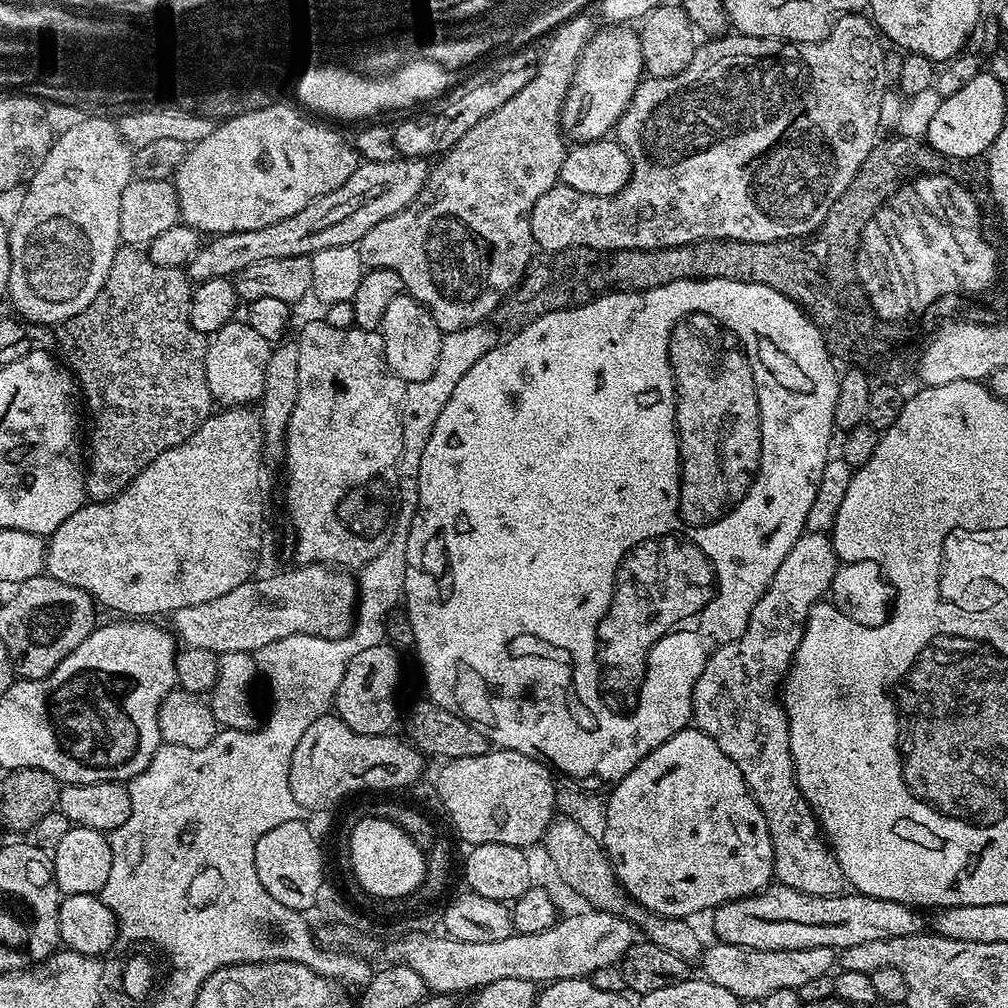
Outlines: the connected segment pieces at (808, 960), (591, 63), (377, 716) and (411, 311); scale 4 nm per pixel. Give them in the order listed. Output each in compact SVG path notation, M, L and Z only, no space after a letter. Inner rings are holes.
M723 942L715 943L703 949L698 961L698 968L704 971L701 972L703 979L714 982L714 986L730 990L730 994L734 994L742 1002L764 1001L766 994L774 994L774 990L783 988L799 990L806 986L806 982L829 975L838 964L838 952L835 948L814 946L806 950L754 950Z
M604 26L600 33L593 35L584 50L580 54L580 60L576 64L576 73L572 79L572 85L564 99L564 109L560 115L560 127L573 141L587 142L589 140L602 140L609 135L613 127L619 125L622 114L630 106L634 98L634 90L639 86L645 75L642 62L642 50L640 49L640 37L628 26Z
M385 642L370 646L350 658L346 674L342 674L342 682L338 682L334 701L335 715L346 722L350 730L367 736L383 736L395 729L392 727L396 724L396 695L400 692L399 654L391 643Z
M407 294L394 298L383 315L380 333L387 365L396 377L402 378L405 384L422 382L434 374L440 358L444 333L434 322L430 312L416 299ZM412 370L420 370L420 372L412 373Z

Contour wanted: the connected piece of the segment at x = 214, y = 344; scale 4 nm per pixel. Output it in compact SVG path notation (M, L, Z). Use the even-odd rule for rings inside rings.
M233 322L211 333L206 350L206 382L213 401L220 406L252 406L264 393L266 362L273 345L247 322Z

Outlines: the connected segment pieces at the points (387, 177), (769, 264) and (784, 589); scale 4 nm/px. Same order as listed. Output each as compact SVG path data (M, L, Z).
M400 156L390 162L357 163L354 174L330 194L310 202L298 214L282 218L282 222L270 222L258 230L225 232L217 235L213 244L205 243L197 256L186 266L189 280L199 282L215 276L235 277L237 272L254 266L254 262L266 262L274 258L311 257L318 250L330 246L359 245L366 230L374 230L378 222L398 214L422 190L428 181L430 164L418 156Z
M868 172L868 176L856 176L854 182L850 182L850 186L839 198L834 202L834 206L830 206L830 214L826 214L826 218L822 222L822 226L817 232L812 232L808 236L795 236L789 240L775 240L774 242L742 242L741 240L699 240L696 244L683 244L677 248L635 248L634 250L598 250L597 248L567 248L561 252L540 252L533 255L532 260L528 263L528 269L525 270L524 276L520 279L520 283L505 296L503 302L496 307L494 313L494 324L501 333L511 334L520 332L526 326L530 326L530 322L534 322L538 318L542 318L551 312L558 310L566 310L567 308L577 308L583 304L588 304L591 300L596 300L599 296L608 296L612 292L645 292L646 290L654 290L658 286L666 286L675 280L733 280L734 282L746 282L747 284L761 284L762 286L770 286L774 290L778 290L783 296L789 298L807 312L809 318L816 324L816 328L824 336L824 344L827 346L829 353L833 357L839 354L840 348L836 348L836 304L840 304L840 296L848 296L848 304L868 304L868 300L860 300L860 296L864 296L864 292L860 292L860 288L856 288L856 280L852 280L852 248L856 248L856 236L860 236L860 228L864 228L864 224L869 221L872 216L876 202L872 200L872 194L876 193L879 186L882 186L882 179L876 175L876 172Z
M807 530L801 534L794 542L790 554L782 558L782 566L778 566L762 598L758 598L746 630L734 642L723 644L709 656L692 691L692 720L695 727L714 738L722 754L726 754L726 758L730 758L730 762L734 762L734 766L742 770L742 778L746 778L748 789L752 791L752 796L770 826L770 838L774 846L775 879L802 894L815 896L841 895L845 891L846 881L842 866L838 866L838 858L822 835L820 824L796 781L796 767L790 750L788 716L784 712L783 703L778 699L778 693L781 691L784 677L788 675L788 667L792 665L794 654L802 642L810 610L829 595L837 567L838 557L831 535Z

